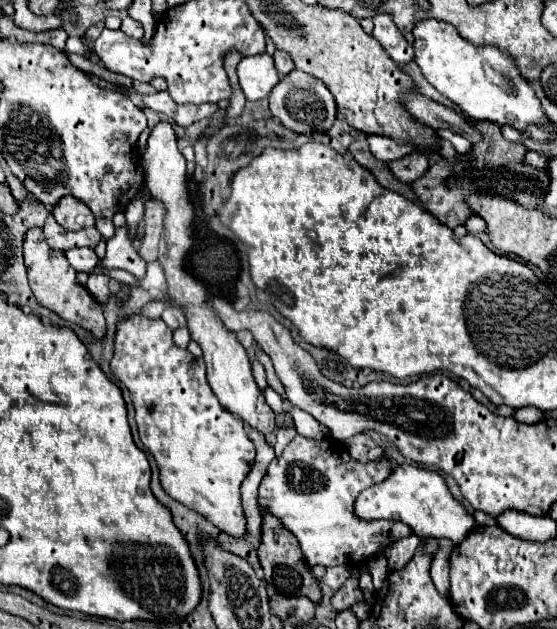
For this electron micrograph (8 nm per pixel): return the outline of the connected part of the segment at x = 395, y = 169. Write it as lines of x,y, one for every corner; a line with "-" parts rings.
412,152
400,160
394,160
394,162
388,162
388,168
392,170
392,174
406,182
406,184
412,184
414,180
418,180
426,170
428,170
428,160
426,160
426,154
422,152

